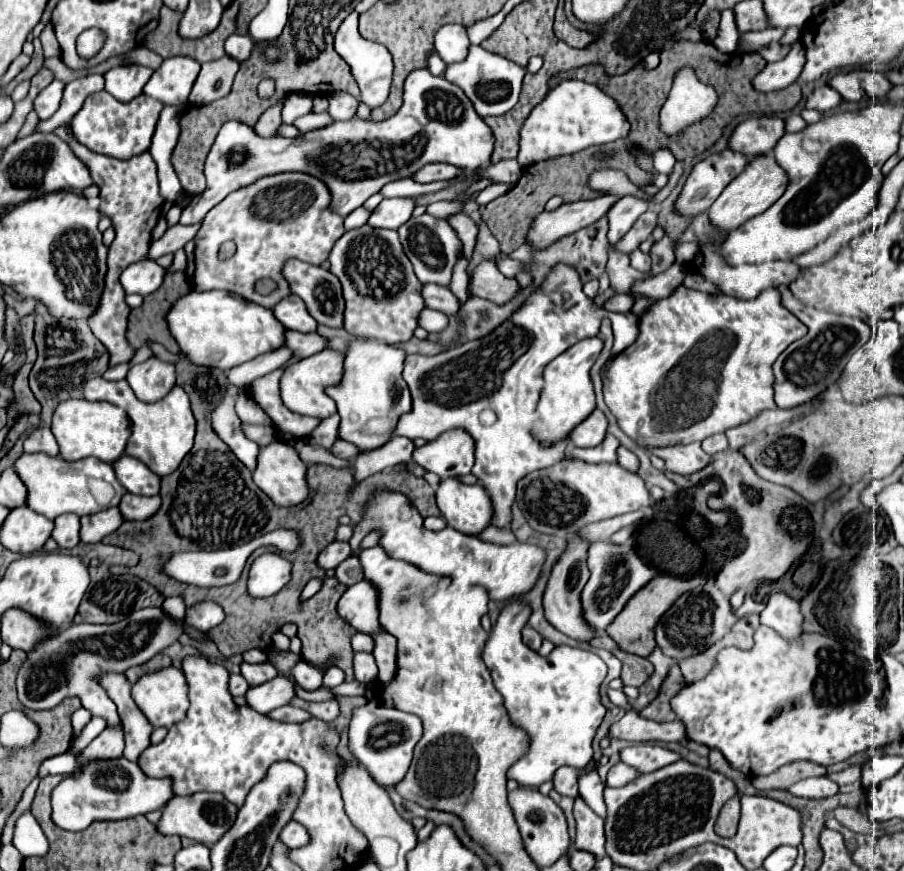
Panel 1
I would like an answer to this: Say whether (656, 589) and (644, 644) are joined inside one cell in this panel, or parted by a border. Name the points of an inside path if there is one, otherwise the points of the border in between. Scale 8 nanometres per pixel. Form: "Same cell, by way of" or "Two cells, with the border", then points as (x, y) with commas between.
Same cell, by way of (646, 617)

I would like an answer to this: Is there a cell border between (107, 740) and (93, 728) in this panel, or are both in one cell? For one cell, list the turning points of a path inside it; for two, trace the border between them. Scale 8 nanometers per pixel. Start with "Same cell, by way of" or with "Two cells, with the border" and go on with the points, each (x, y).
Two cells, with the border (78, 755), (80, 755), (80, 753), (99, 734), (101, 734), (101, 732), (106, 727)

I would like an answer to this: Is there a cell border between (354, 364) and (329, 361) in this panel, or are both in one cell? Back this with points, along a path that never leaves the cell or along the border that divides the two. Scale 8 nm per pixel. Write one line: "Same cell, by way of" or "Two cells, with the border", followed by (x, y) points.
Two cells, with the border (337, 413), (337, 403), (326, 393), (326, 391), (327, 388), (336, 386), (338, 385), (338, 383), (341, 383), (342, 375), (344, 374), (344, 354)

